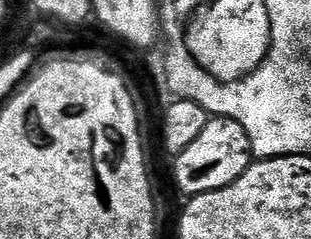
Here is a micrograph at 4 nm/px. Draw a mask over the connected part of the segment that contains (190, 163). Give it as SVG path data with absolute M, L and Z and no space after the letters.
M213 116L206 121L203 132L183 152L172 159L173 182L185 193L185 196L215 192L219 188L227 188L254 161L251 140L247 132L243 132L243 124L230 118Z

